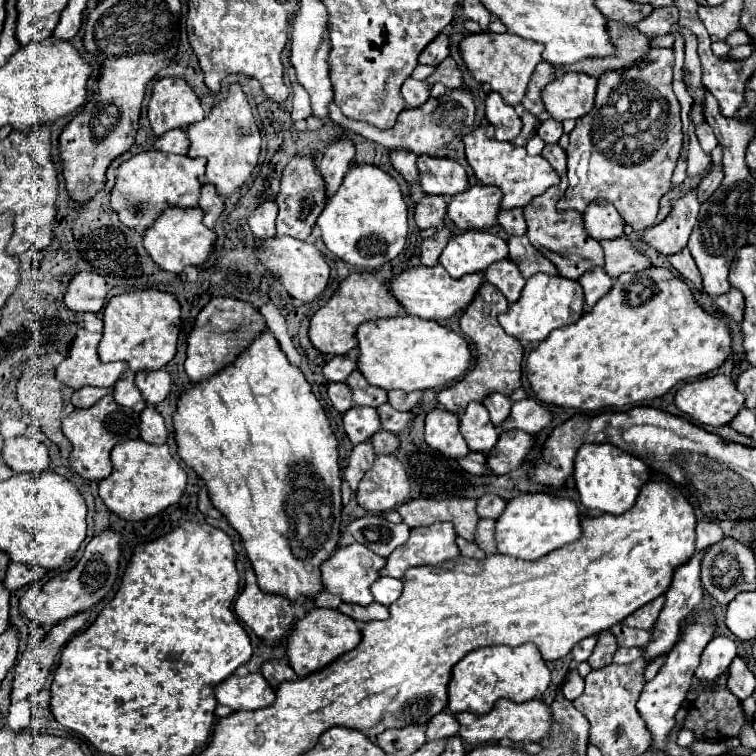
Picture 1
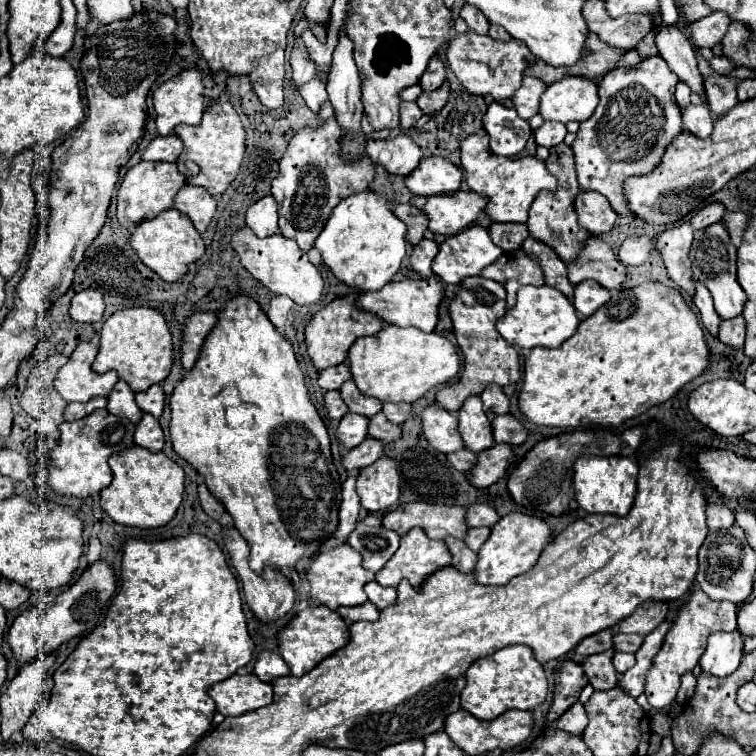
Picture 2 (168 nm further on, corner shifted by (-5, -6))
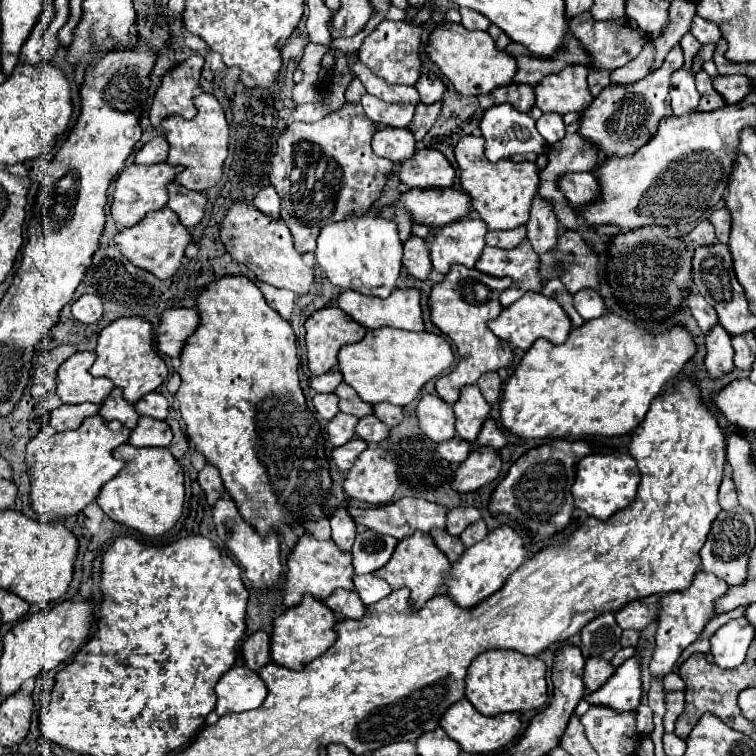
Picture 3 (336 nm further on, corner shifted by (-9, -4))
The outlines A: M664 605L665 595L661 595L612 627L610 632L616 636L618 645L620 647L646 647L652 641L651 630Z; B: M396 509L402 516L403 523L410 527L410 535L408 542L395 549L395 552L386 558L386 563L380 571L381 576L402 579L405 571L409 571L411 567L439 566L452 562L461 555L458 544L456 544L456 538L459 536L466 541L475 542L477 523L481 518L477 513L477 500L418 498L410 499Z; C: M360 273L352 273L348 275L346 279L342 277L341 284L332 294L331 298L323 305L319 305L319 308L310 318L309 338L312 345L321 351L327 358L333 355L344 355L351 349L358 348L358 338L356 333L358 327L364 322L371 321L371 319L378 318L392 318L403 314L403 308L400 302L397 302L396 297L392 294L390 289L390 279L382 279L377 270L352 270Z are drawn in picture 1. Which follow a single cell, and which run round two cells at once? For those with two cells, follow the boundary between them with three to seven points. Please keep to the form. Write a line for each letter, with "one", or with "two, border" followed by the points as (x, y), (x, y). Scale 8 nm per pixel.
A: two, border (623, 621), (627, 626), (644, 628), (650, 631)
B: two, border (410, 529), (412, 527), (428, 526), (436, 521), (448, 521), (459, 535)
C: one

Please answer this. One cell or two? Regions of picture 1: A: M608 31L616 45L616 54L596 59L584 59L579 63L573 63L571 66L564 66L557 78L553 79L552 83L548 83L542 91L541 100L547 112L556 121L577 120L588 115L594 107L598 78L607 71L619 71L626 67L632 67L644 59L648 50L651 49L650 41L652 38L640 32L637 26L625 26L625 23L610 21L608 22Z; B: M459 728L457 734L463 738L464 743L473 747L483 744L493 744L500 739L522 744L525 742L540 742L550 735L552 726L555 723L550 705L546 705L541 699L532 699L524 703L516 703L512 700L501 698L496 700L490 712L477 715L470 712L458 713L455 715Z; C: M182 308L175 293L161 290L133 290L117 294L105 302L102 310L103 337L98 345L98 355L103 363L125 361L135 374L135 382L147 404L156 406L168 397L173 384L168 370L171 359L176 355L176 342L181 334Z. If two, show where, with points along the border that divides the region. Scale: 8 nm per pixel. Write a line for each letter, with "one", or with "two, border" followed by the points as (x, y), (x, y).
A: two, border (562, 71), (580, 71), (597, 78)
B: one
C: two, border (167, 367), (143, 369), (134, 373)

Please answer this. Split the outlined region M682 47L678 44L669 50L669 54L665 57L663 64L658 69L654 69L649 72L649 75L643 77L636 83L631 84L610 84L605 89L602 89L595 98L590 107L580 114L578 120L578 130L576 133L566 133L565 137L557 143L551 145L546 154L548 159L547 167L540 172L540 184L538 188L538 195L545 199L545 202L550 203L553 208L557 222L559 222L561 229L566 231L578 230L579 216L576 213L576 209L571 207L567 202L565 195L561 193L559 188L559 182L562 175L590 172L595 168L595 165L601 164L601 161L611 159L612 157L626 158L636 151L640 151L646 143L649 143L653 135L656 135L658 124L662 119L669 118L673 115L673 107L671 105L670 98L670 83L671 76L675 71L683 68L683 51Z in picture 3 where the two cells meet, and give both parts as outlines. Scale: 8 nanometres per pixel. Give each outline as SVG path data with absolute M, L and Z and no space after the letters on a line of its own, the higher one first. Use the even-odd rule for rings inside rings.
M678 44L669 50L663 64L636 83L610 84L602 89L590 107L580 114L577 133L600 151L601 161L612 157L626 158L640 151L656 135L662 119L673 115L670 98L671 76L683 68L683 51Z
M566 133L565 137L557 143L553 143L547 152L548 163L547 167L540 172L540 184L538 188L538 195L545 199L545 202L550 203L553 208L557 222L559 222L561 229L566 231L578 230L579 216L576 213L576 209L571 207L570 203L567 202L565 195L561 193L559 188L559 182L562 175L579 173L579 172L590 172L595 168L595 165L601 164L600 151L593 145L589 144L587 140L582 139L579 134Z

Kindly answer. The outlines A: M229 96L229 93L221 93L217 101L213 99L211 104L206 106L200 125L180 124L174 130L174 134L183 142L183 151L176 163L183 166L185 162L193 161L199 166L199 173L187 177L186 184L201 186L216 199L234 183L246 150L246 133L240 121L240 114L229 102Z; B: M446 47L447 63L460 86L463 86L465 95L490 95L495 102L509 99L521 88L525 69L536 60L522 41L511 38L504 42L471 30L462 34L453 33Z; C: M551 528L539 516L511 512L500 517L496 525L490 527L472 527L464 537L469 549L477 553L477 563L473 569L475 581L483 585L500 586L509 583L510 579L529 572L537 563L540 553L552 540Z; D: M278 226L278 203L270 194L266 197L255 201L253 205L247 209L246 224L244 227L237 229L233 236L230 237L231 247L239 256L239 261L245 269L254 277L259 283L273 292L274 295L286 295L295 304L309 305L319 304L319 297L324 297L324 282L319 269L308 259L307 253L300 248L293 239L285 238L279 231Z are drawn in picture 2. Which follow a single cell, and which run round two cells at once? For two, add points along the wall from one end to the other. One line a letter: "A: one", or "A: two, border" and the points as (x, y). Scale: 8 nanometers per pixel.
A: one
B: one
C: two, border (491, 528), (490, 533), (477, 552)
D: two, border (245, 224), (260, 237), (279, 232)

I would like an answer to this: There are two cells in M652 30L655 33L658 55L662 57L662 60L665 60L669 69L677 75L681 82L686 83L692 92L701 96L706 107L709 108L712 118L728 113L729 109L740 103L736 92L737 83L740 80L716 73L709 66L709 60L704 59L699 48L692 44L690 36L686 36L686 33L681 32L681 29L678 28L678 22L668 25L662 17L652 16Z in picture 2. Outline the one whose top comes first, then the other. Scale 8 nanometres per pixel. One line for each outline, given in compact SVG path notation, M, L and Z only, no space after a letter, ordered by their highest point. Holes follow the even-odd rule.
M652 16L652 30L655 33L658 55L665 60L669 69L677 75L681 82L686 83L692 92L698 93L704 100L702 76L690 36L681 32L678 22L668 25L662 17Z
M694 46L694 50L704 86L705 99L703 101L709 108L712 118L720 117L740 103L736 92L737 83L740 80L716 73L709 66L709 60L701 56L699 48Z

